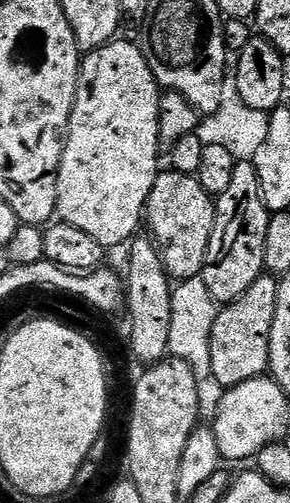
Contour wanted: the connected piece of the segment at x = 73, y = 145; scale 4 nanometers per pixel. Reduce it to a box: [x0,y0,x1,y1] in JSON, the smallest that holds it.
[56,39,163,247]

